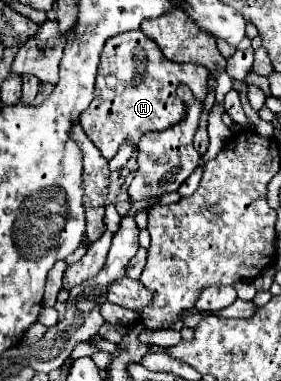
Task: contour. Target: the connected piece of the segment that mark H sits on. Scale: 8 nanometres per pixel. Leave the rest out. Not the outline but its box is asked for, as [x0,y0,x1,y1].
[80,31,208,159]

